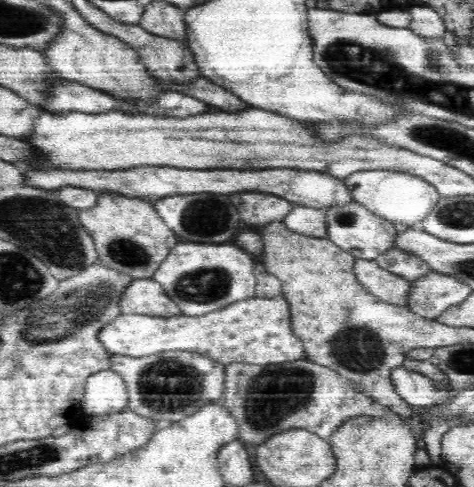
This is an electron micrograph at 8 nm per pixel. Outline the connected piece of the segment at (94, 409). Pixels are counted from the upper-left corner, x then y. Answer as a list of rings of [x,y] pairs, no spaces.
[[[112,369],[90,374],[86,380],[81,417],[106,416],[128,411],[124,379]]]

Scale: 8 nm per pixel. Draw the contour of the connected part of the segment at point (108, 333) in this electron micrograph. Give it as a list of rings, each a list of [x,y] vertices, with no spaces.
[[[281,295],[248,298],[199,317],[182,314],[170,317],[121,314],[100,330],[99,338],[101,345],[110,354],[126,354],[132,358],[166,350],[186,350],[207,356],[223,365],[246,362],[266,366],[306,359],[302,342],[292,333],[291,308]]]

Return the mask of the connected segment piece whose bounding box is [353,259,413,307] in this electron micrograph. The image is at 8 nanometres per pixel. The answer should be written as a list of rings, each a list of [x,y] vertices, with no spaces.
[[[356,259],[353,272],[365,290],[380,301],[400,307],[409,306],[409,293],[413,290],[410,281],[383,270],[375,260]]]

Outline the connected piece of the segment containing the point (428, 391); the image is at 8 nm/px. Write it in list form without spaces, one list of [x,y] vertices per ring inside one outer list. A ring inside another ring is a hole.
[[[404,366],[391,370],[391,381],[400,397],[414,408],[444,404],[457,393],[454,387],[443,386],[442,383],[435,382],[435,379],[408,370]]]

